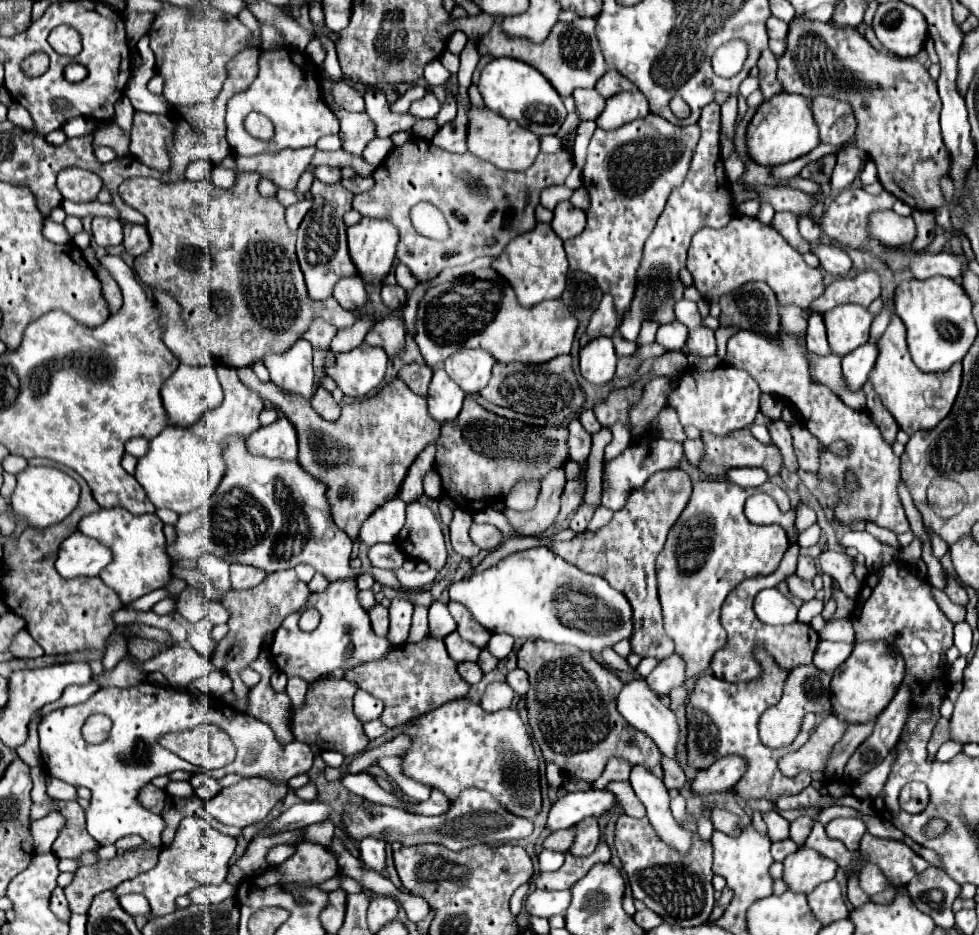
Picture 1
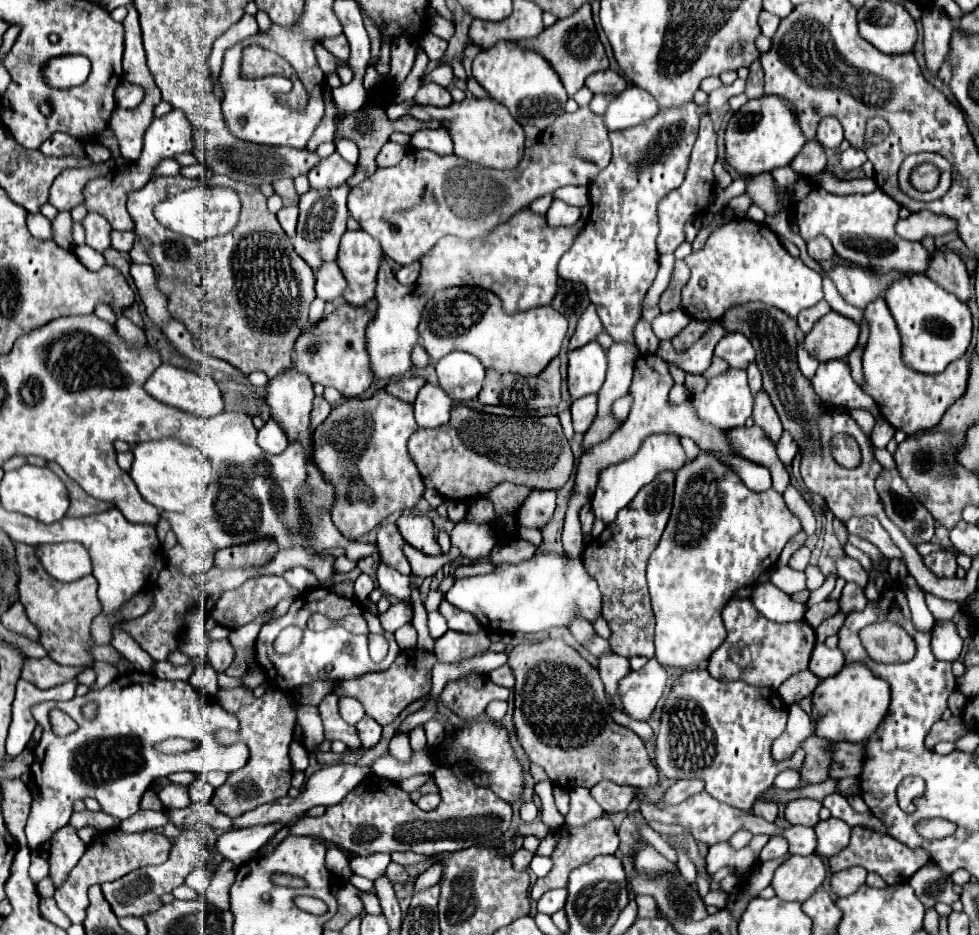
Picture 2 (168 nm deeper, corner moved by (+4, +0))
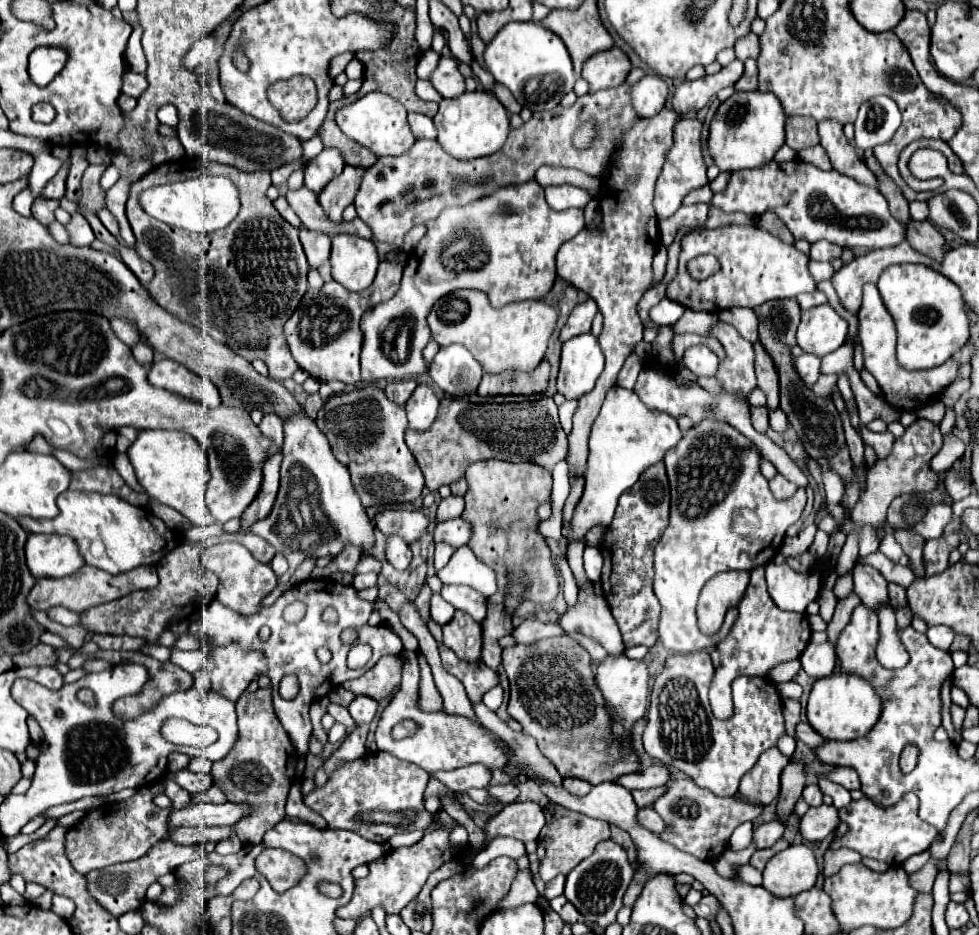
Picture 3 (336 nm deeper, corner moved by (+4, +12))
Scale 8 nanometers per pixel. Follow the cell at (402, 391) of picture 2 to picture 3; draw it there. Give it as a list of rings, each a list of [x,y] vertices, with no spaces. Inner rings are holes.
[[[394,380],[394,382],[386,384],[384,392],[392,402],[406,404],[410,394],[414,392],[414,388],[416,388],[416,380]]]

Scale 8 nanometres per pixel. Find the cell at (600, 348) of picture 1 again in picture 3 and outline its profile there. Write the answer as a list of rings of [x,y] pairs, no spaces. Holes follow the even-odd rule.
[[[580,334],[562,346],[558,392],[566,400],[588,394],[604,370],[604,352],[594,334]]]

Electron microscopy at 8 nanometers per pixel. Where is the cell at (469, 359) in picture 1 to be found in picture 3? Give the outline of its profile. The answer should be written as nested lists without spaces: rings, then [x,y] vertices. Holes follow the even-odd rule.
[[[462,344],[440,348],[430,364],[430,376],[450,396],[466,396],[476,392],[482,380],[482,366]]]

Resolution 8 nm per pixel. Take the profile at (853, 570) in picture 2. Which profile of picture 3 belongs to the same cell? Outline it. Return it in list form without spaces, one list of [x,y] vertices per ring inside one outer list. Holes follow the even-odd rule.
[[[856,564],[852,576],[854,576],[854,592],[862,598],[862,604],[876,610],[880,602],[888,602],[888,590],[886,590],[888,582],[876,568]]]

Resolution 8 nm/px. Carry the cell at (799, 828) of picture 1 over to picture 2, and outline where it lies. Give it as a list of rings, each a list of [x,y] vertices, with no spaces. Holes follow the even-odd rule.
[[[802,798],[802,800],[792,800],[786,806],[786,820],[790,824],[804,824],[804,826],[816,826],[818,824],[818,812],[822,804],[818,800]]]

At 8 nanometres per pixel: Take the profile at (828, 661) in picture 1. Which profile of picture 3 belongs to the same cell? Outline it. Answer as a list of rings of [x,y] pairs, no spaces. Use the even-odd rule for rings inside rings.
[[[810,642],[806,652],[800,658],[802,668],[808,676],[812,678],[824,678],[830,676],[836,668],[836,652],[834,646],[830,642],[822,642],[822,644],[814,644]]]

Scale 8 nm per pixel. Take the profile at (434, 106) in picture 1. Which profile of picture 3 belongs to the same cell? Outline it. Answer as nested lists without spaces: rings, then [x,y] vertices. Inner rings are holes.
[[[442,56],[436,70],[430,76],[430,82],[444,98],[454,98],[464,92],[464,78],[458,72],[458,62],[454,58]]]

